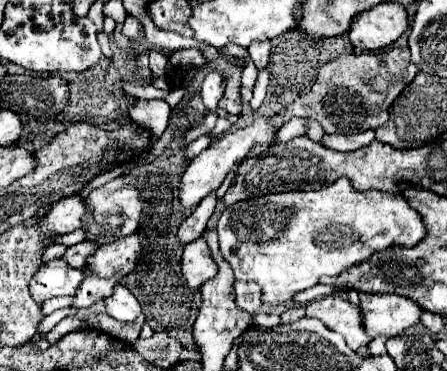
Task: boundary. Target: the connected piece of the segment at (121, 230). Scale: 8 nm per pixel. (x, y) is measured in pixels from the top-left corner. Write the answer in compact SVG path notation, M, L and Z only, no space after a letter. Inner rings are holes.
M118 177L110 183L106 183L100 189L94 189L86 199L84 199L86 207L90 209L90 213L84 217L82 221L82 229L86 231L86 241L104 245L108 241L116 241L120 237L126 237L130 233L136 231L140 215L142 215L142 193L136 187L136 181L132 177Z

